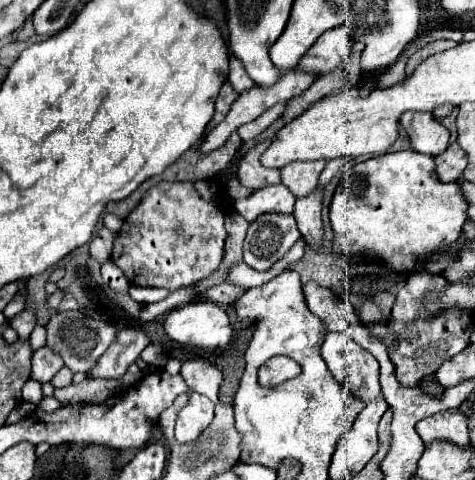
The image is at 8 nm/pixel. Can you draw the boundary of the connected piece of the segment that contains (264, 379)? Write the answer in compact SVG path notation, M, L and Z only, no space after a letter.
M279 356L279 358L271 358L267 360L261 370L259 370L259 384L261 386L277 386L289 378L297 376L297 362L287 358L287 356Z

